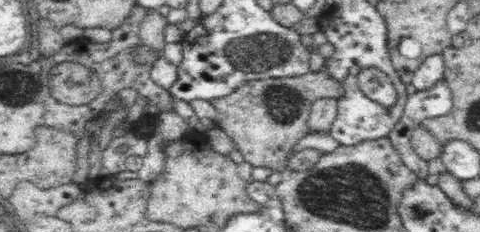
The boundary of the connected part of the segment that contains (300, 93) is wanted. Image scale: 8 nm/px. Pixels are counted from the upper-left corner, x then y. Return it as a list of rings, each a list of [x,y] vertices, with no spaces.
[[[328,70],[310,71],[300,77],[266,78],[264,81],[244,82],[234,93],[223,98],[212,99],[210,104],[219,114],[221,128],[246,162],[252,166],[270,167],[273,171],[285,168],[291,152],[306,135],[311,133],[308,119],[311,106],[321,97],[334,98],[342,95]]]

